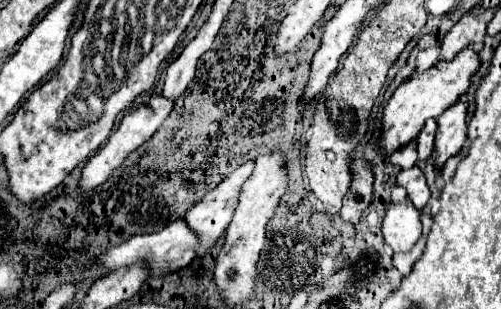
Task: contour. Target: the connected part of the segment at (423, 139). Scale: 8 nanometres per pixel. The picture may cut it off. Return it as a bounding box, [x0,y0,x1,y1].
[415,120,437,160]

